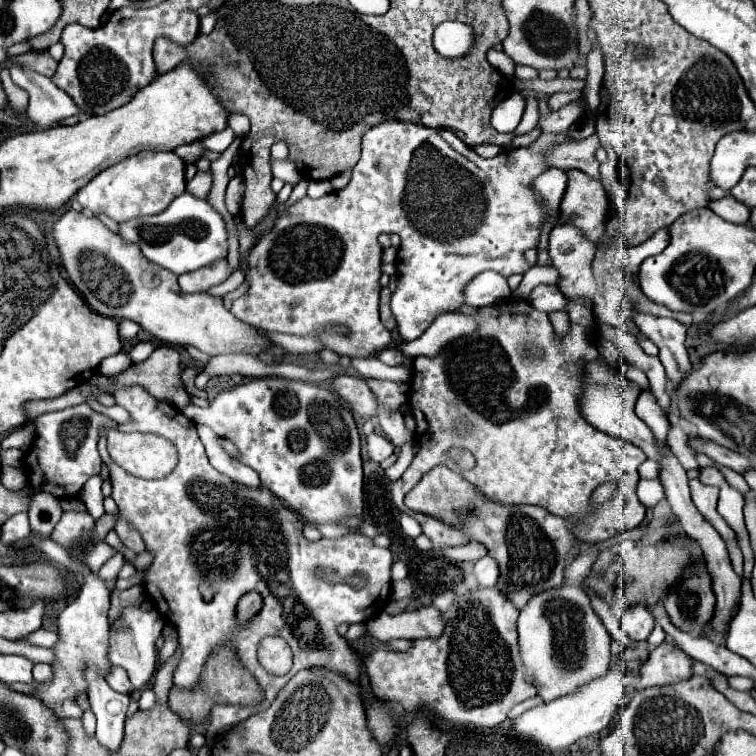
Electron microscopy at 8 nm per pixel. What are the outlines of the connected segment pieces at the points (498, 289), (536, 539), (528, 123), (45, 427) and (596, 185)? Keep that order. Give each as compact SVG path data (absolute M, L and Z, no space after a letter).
M484 271L466 285L464 293L470 307L486 307L510 297L510 287L504 275L498 275L496 271Z
M438 465L425 474L404 497L404 505L412 511L440 517L442 521L460 527L466 535L472 535L472 541L482 543L488 549L488 555L492 555L500 565L496 587L504 591L518 609L522 609L532 595L564 583L564 569L576 543L572 519L556 517L540 507L500 507L488 503L464 477L444 465Z
M534 95L526 97L526 109L524 109L524 115L522 115L522 121L520 125L516 127L516 135L524 135L524 133L530 133L536 125L538 125L538 99Z
M86 403L68 407L68 409L62 409L62 411L40 415L40 417L36 417L34 423L38 427L38 433L36 433L36 439L32 443L32 451L30 451L30 487L32 487L32 493L36 493L36 491L50 491L54 497L74 497L74 495L78 495L82 485L92 475L98 475L100 469L102 469L100 455L98 455L98 449L96 449L100 425L114 427L116 423L112 419L108 419L106 415L96 413Z
M572 169L568 171L568 189L560 203L560 213L568 223L582 229L588 239L598 241L606 231L608 197L598 179Z

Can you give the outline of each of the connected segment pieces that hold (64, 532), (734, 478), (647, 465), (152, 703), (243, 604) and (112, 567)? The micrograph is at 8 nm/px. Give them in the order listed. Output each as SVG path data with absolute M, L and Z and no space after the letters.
M64 511L60 521L54 527L50 539L64 549L70 549L70 545L78 545L84 541L84 537L92 529L92 515L86 511Z
M716 464L716 468L727 478L727 482L734 488L736 488L742 495L744 496L750 487L744 480L744 478L738 474L737 472L731 470L730 468L726 468L719 464Z
M647 459L643 462L638 469L641 479L655 479L658 477L660 466L655 461Z
M148 687L148 689L144 689L142 691L142 695L140 695L140 709L152 709L152 707L156 707L158 705L158 699L156 699L156 693Z
M246 593L242 599L240 599L240 603L238 603L238 619L242 621L242 623L246 623L252 615L256 615L256 611L260 611L260 607L262 607L262 599L260 599L260 595L258 593Z
M116 551L116 555L110 557L110 559L100 567L98 575L100 575L106 583L112 585L112 583L116 581L116 575L118 575L118 571L120 571L122 565L124 565L124 555L122 555L122 551Z

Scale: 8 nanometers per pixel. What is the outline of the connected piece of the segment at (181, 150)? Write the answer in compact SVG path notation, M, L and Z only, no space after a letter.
M200 141L181 145L174 150L186 164L196 163L201 158L204 151L205 148Z

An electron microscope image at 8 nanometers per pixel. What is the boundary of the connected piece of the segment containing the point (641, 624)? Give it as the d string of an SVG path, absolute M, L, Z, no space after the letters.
M636 603L624 611L622 629L628 633L632 641L648 639L652 627L654 627L654 617L644 603Z

